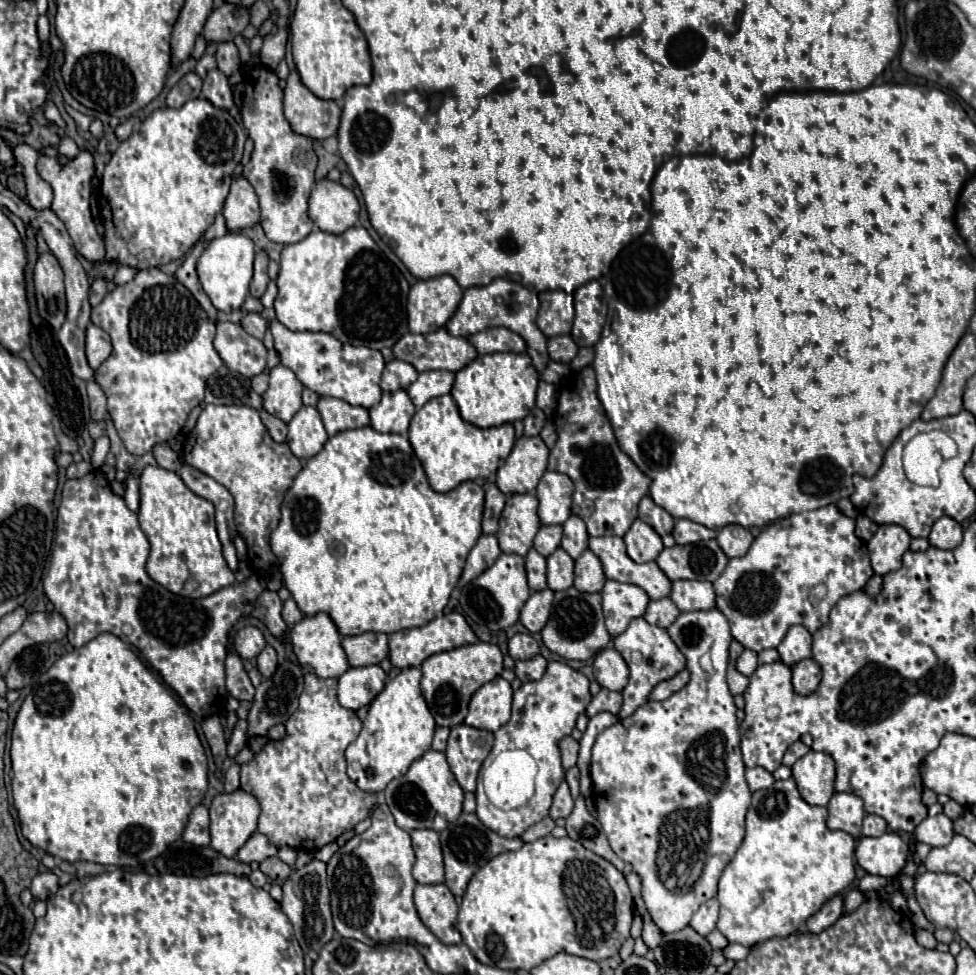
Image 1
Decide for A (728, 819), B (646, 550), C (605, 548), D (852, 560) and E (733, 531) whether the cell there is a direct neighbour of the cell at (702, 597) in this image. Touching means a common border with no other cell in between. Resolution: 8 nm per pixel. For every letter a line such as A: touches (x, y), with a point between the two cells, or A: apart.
A: touches (698, 609)
B: apart
C: touches (670, 589)
D: touches (714, 594)
E: apart

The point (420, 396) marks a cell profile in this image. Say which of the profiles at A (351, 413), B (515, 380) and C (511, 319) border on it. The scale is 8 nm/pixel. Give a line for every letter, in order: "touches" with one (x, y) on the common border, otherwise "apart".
A: apart
B: touches (453, 382)
C: apart

